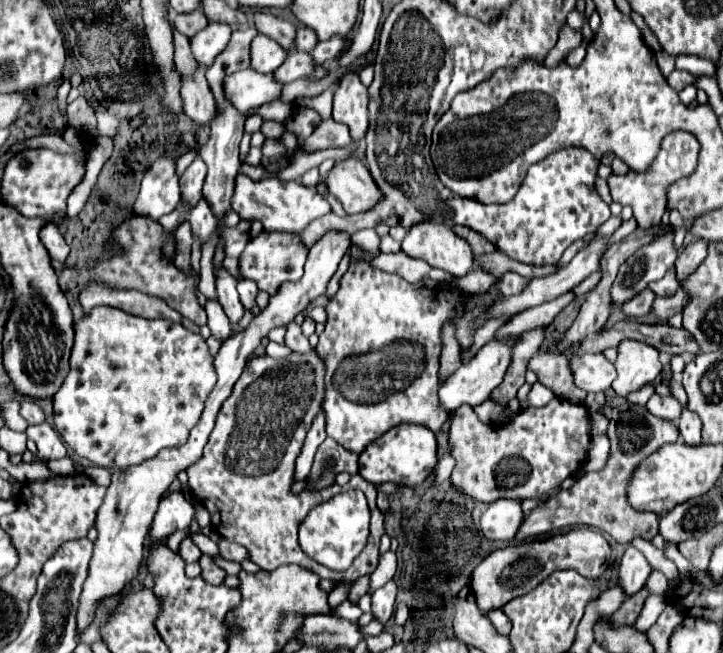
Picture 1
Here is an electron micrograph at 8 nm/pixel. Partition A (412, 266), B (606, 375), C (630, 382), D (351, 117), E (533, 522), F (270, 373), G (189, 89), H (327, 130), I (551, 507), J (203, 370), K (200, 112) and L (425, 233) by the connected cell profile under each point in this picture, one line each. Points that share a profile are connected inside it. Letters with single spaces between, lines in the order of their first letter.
A
B
C
D
E I
F
G K
H
J
L

